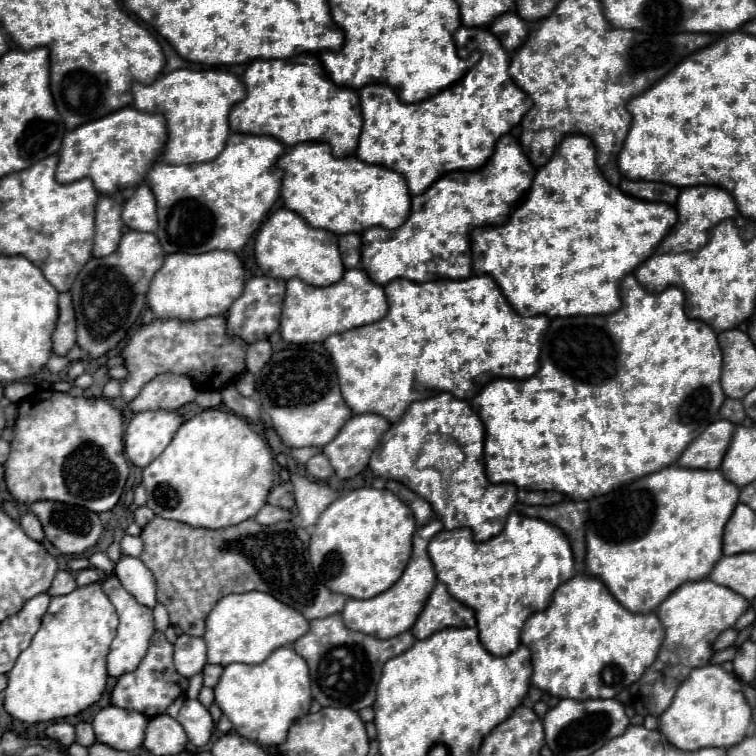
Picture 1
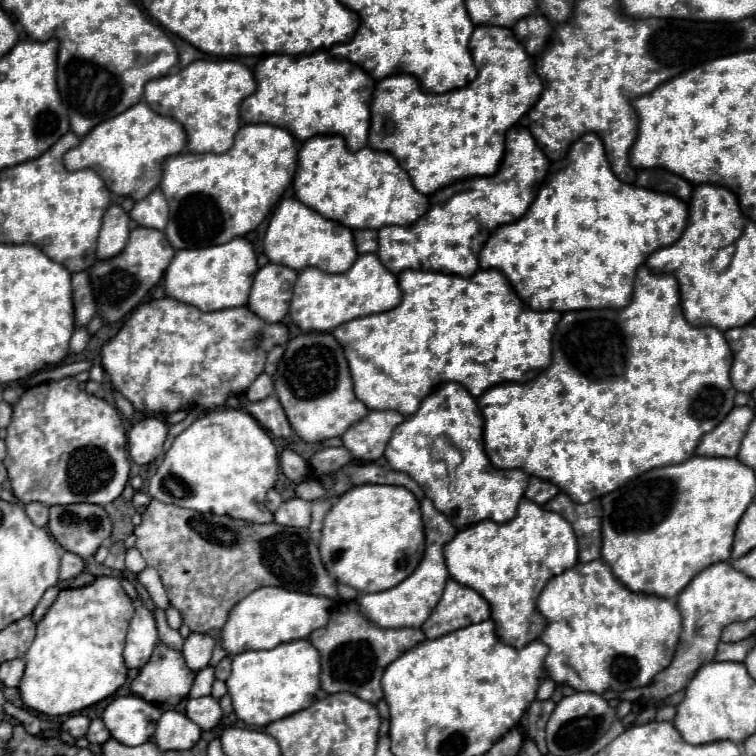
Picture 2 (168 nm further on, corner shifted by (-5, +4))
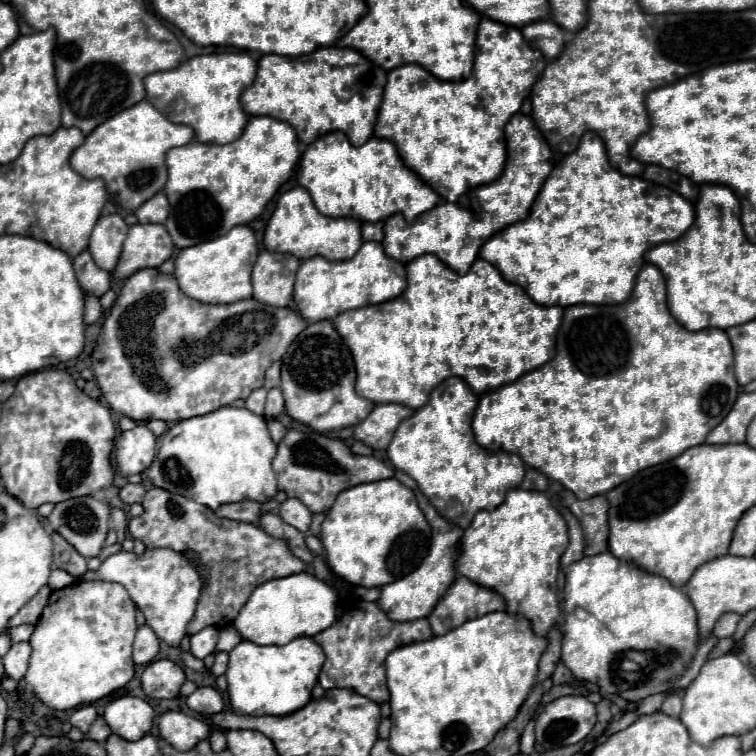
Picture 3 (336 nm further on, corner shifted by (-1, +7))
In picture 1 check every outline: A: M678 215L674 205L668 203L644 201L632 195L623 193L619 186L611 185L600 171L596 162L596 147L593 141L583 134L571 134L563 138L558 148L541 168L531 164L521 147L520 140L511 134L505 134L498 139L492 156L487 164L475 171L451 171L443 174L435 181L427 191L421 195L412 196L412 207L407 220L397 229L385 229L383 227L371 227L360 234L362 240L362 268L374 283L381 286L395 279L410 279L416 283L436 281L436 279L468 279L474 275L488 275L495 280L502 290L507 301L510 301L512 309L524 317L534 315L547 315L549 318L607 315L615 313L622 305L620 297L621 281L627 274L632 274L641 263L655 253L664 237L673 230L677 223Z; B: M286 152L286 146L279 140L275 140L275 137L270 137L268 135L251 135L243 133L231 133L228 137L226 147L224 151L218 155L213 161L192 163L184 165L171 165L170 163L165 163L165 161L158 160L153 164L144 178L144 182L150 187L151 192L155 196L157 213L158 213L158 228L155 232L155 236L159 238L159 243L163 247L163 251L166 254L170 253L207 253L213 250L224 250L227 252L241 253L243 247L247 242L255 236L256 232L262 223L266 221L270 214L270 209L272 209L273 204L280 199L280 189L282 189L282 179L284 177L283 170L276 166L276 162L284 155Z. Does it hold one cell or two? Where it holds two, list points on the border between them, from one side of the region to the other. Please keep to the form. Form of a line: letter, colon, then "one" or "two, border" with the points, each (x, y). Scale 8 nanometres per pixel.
A: two, border (537, 169), (522, 201), (505, 221), (500, 224), (478, 226), (471, 233), (472, 273)
B: one

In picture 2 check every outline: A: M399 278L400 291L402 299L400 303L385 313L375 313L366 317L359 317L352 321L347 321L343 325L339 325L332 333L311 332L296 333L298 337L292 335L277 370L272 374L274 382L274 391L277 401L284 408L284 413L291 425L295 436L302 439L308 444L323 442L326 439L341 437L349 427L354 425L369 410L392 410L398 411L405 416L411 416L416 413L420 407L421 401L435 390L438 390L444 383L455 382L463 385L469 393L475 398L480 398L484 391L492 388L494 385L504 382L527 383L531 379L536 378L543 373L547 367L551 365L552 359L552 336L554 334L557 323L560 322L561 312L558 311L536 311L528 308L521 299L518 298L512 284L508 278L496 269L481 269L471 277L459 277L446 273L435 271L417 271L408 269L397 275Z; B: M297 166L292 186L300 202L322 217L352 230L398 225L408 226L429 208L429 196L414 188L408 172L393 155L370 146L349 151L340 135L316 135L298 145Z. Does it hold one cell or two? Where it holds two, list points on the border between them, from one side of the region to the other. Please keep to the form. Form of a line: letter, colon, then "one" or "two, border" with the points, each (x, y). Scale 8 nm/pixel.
A: two, border (332, 333), (343, 351), (352, 381), (353, 393), (369, 409)
B: one

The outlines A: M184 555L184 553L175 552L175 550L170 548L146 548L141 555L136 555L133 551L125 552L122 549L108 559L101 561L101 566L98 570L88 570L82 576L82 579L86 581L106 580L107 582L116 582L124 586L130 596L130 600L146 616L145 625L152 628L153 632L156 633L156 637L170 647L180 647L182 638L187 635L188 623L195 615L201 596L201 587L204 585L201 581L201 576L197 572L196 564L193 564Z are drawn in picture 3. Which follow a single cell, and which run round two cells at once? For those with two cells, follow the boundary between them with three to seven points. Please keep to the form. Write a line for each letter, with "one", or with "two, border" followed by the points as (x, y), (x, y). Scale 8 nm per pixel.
A: one

